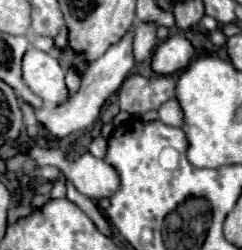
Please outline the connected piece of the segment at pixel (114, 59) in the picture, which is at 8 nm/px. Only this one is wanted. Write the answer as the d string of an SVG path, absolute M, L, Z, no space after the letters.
M131 26L129 32L117 44L113 44L99 60L95 60L87 68L87 72L83 76L83 82L81 82L81 88L75 96L71 96L67 102L57 104L57 106L55 104L43 104L41 108L33 108L37 120L45 126L47 136L51 140L65 138L73 130L85 130L99 118L99 112L101 112L105 100L119 90L123 80L131 74L131 68L135 66L135 60L133 60L133 32L135 32L135 26Z

